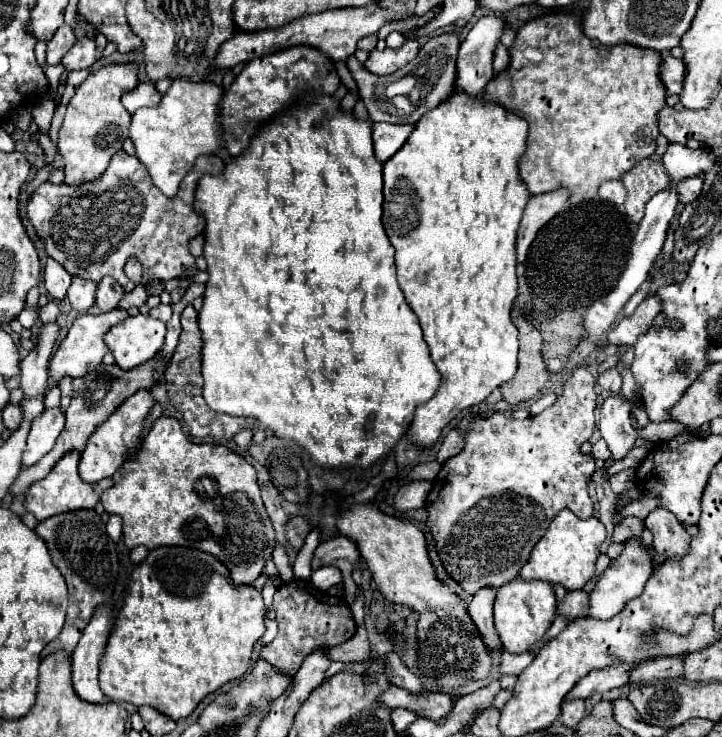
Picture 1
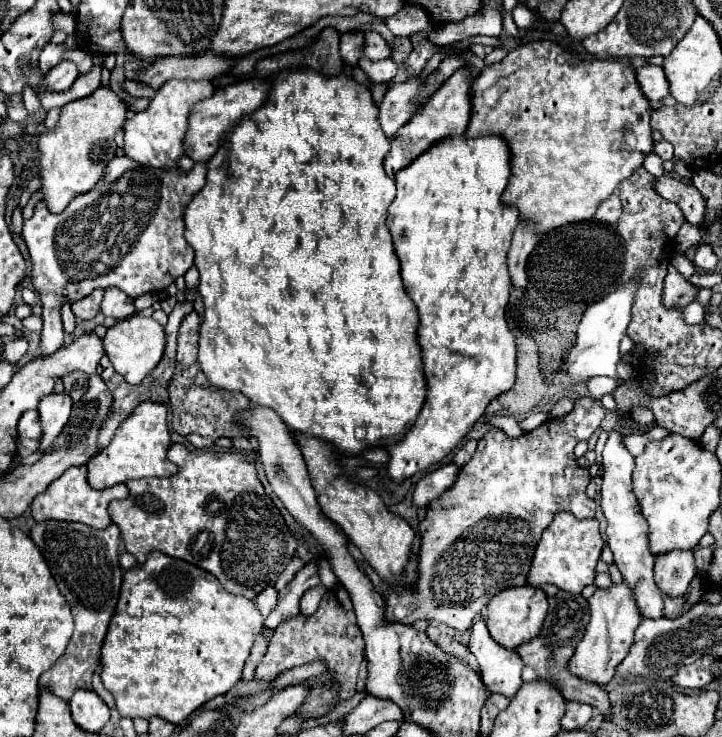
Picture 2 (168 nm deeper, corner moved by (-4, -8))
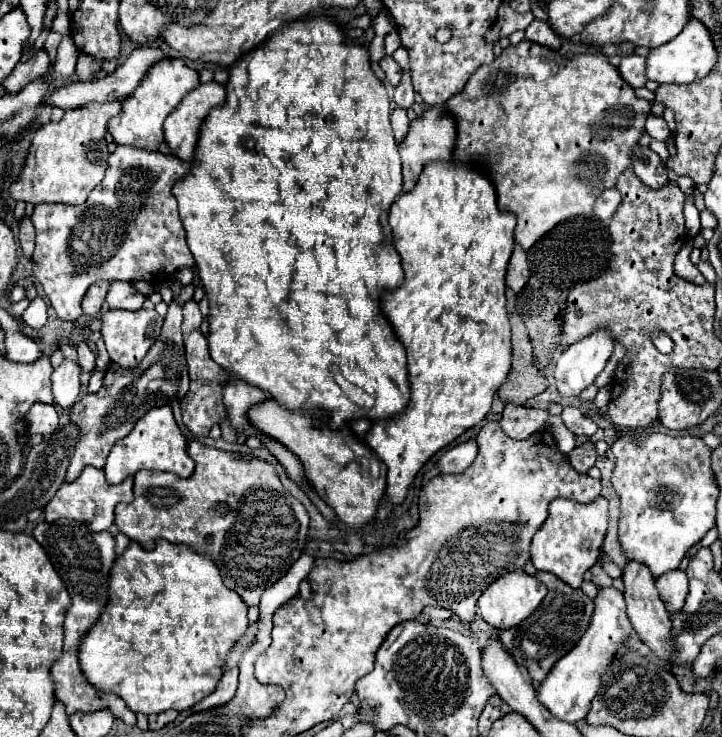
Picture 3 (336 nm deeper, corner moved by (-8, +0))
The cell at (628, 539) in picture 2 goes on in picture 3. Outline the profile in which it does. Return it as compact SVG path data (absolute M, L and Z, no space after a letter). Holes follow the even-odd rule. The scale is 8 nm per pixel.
M628 560L624 566L624 574L622 574L624 586L626 586L626 606L628 606L628 618L634 626L634 630L638 632L640 640L644 644L648 644L648 648L662 660L670 658L670 650L674 640L670 640L670 620L666 614L666 608L662 604L662 598L656 590L656 580L654 576L650 576L650 568L646 568L644 564L638 564L636 560Z

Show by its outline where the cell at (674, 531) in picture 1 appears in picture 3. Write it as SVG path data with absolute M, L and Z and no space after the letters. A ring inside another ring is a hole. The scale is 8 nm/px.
M680 568L674 572L666 572L666 576L658 576L656 588L666 604L666 610L678 612L688 596L688 576Z

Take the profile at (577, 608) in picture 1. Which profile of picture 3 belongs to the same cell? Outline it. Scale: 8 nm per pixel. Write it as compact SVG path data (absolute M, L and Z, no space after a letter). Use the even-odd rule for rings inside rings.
M536 572L536 578L542 580L548 588L546 598L538 606L538 610L526 618L522 624L502 630L500 640L506 646L506 650L514 656L514 660L530 670L530 676L538 682L542 682L552 666L572 650L572 644L576 644L582 634L586 632L592 612L594 612L594 602L580 590L580 588L570 588L566 586L560 578L548 572Z

